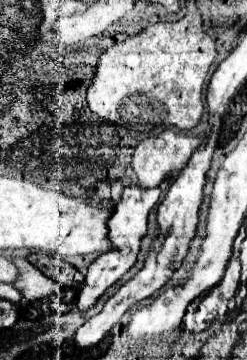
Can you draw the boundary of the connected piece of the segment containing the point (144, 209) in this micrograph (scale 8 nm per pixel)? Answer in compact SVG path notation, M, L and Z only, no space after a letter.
M164 181L164 185L158 185L156 189L142 189L138 185L130 185L122 191L120 201L114 205L114 213L108 219L108 237L112 241L112 251L100 255L90 265L86 281L84 281L86 285L78 293L78 309L80 311L90 309L98 301L98 297L110 285L114 285L136 263L136 255L138 255L138 249L140 249L140 239L142 239L142 235L146 233L146 227L148 227L148 213L160 201L160 197L162 197L162 193L168 185L170 185L170 181Z

